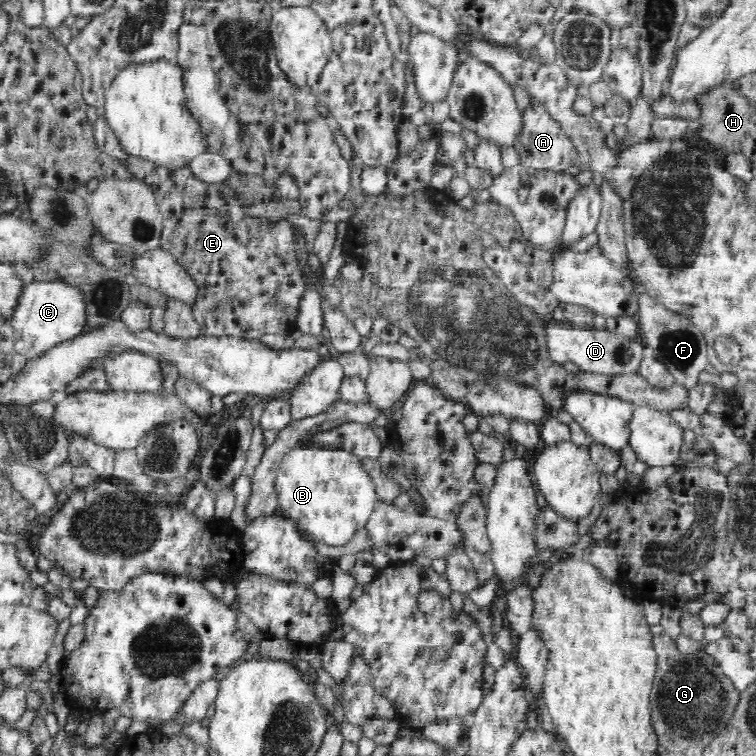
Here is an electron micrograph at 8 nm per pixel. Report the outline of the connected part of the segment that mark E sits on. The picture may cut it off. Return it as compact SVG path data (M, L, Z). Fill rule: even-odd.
M130 157L127 160L125 166L133 176L139 181L145 182L154 193L156 197L160 212L163 216L163 230L161 231L161 242L160 248L164 251L170 252L172 257L176 260L179 266L185 271L185 274L194 279L195 286L197 287L198 293L195 302L190 305L192 314L194 315L195 321L199 324L201 334L206 337L240 337L243 339L255 339L260 340L261 336L265 334L283 334L288 335L297 329L296 312L299 306L300 300L302 299L303 293L305 292L306 282L309 282L308 276L303 273L302 264L297 258L297 236L294 232L294 227L287 221L281 220L280 222L271 222L266 217L252 217L247 214L243 209L242 201L240 201L233 190L228 186L218 186L216 184L208 184L204 181L198 181L194 178L194 173L189 167L179 169L169 169L160 165L156 166L156 163L152 163L148 160L142 160L138 157Z

